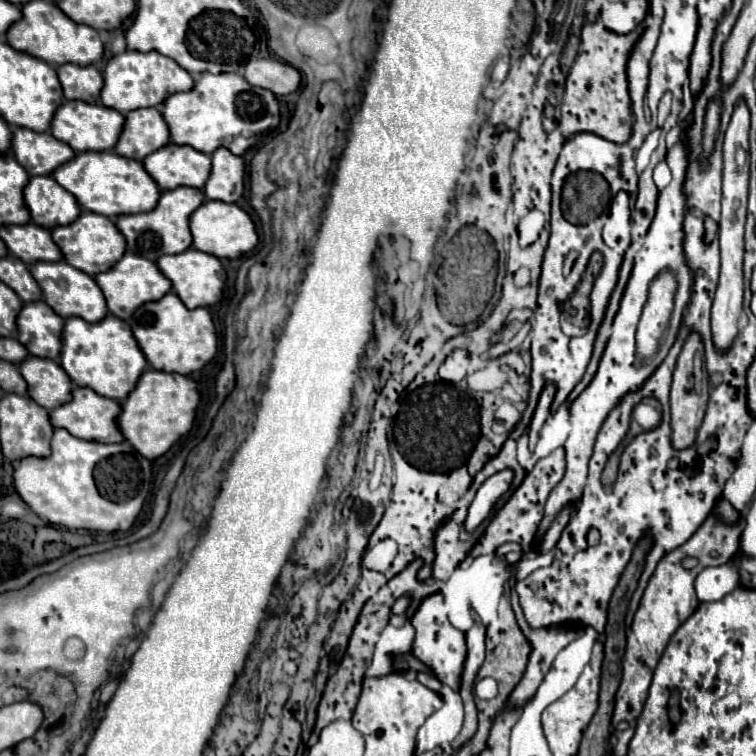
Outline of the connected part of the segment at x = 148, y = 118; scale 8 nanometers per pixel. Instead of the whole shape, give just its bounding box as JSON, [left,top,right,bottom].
[114,107,170,161]

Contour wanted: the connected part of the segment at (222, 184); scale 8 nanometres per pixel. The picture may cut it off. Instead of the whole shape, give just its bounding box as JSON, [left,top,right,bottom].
[204,149,244,203]

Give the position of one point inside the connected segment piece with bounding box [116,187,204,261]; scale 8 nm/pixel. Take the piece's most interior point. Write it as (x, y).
(163, 231)

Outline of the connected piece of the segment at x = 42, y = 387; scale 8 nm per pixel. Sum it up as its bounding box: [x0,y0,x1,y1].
[18,355,72,411]

